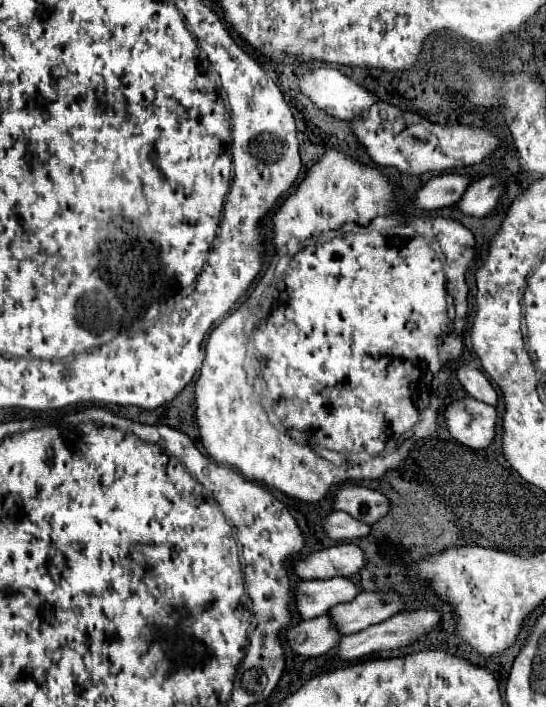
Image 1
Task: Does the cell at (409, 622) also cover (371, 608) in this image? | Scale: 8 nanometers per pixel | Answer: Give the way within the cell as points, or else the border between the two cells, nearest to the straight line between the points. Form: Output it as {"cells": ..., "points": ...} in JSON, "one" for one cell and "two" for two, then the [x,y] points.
{"cells":"two","points":[[341,636],[363,631],[366,627],[377,625],[382,621],[386,621],[386,619],[390,619],[396,613],[405,610]]}

